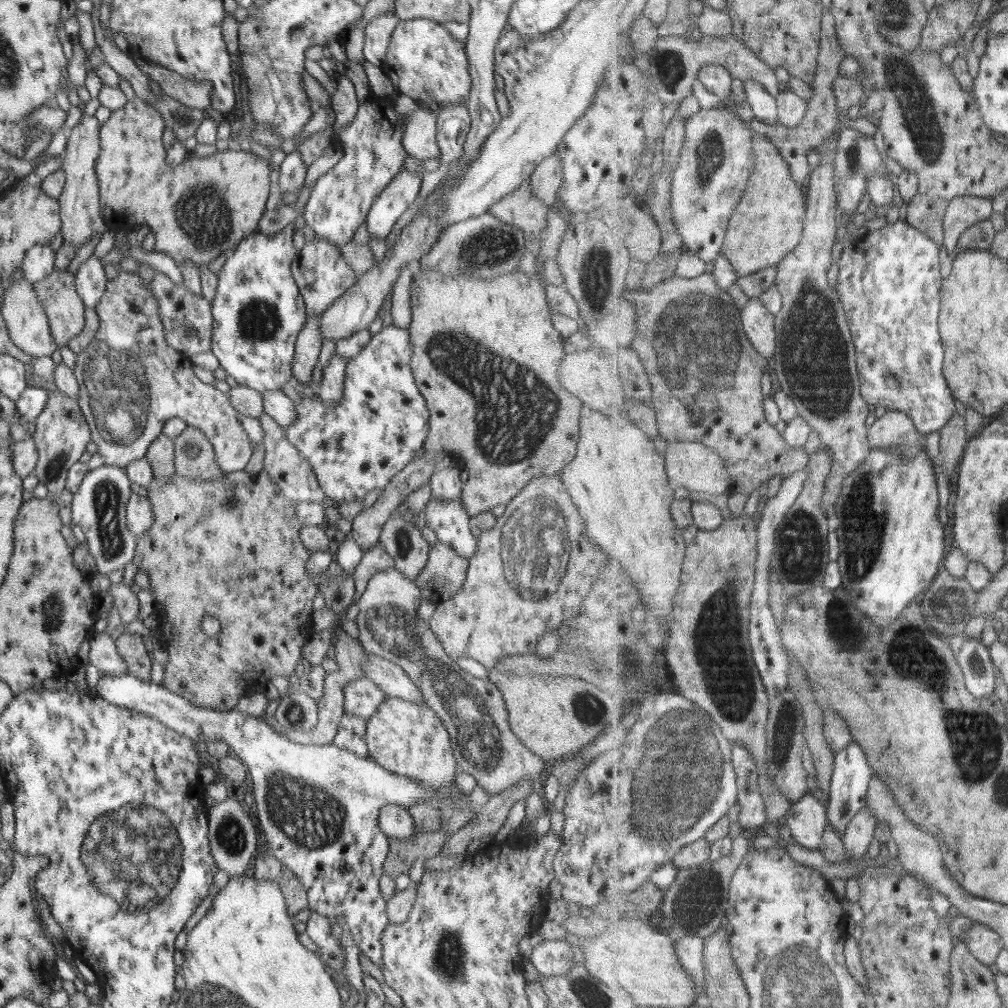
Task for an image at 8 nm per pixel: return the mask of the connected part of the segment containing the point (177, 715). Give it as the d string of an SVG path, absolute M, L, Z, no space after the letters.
M128 673L118 676L102 675L95 690L95 694L110 704L162 721L172 731L194 742L206 744L208 740L224 741L250 772L251 793L255 796L251 811L257 827L264 831L266 842L269 844L267 850L301 881L307 891L309 908L326 917L346 917L348 926L354 931L355 943L360 954L366 956L378 968L382 968L382 934L389 924L389 918L387 902L384 901L378 881L384 873L384 860L387 859L390 838L378 827L380 808L386 804L412 806L435 798L455 802L457 808L451 813L460 809L472 811L465 801L466 794L463 794L454 782L439 789L425 788L417 780L388 772L388 769L382 768L372 758L362 758L353 752L338 748L333 743L320 746L306 744L301 737L298 739L284 737L271 729L264 717L242 714L236 708L230 710L202 708L170 692L163 685L136 678Z

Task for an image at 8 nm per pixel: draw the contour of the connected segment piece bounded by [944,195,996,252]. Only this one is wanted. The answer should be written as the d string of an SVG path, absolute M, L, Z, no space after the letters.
M962 195L954 199L948 206L945 217L945 227L948 236L944 246L950 251L958 251L962 245L962 238L976 223L992 218L994 211L993 197Z

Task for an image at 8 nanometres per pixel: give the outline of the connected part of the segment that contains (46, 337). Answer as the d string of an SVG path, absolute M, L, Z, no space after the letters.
M23 276L15 281L15 283L12 283L12 280L7 281L4 300L1 305L1 315L5 320L9 337L20 350L27 352L30 356L36 358L51 356L57 349L57 344L51 335L49 320L47 319L44 307L38 300L37 292L34 286Z

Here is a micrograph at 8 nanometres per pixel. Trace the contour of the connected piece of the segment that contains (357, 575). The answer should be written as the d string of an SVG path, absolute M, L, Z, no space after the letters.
M375 544L372 548L365 551L352 573L356 592L352 604L360 600L360 596L366 591L367 584L372 576L381 570L393 568L395 566L394 559L386 552L386 549L380 545Z

